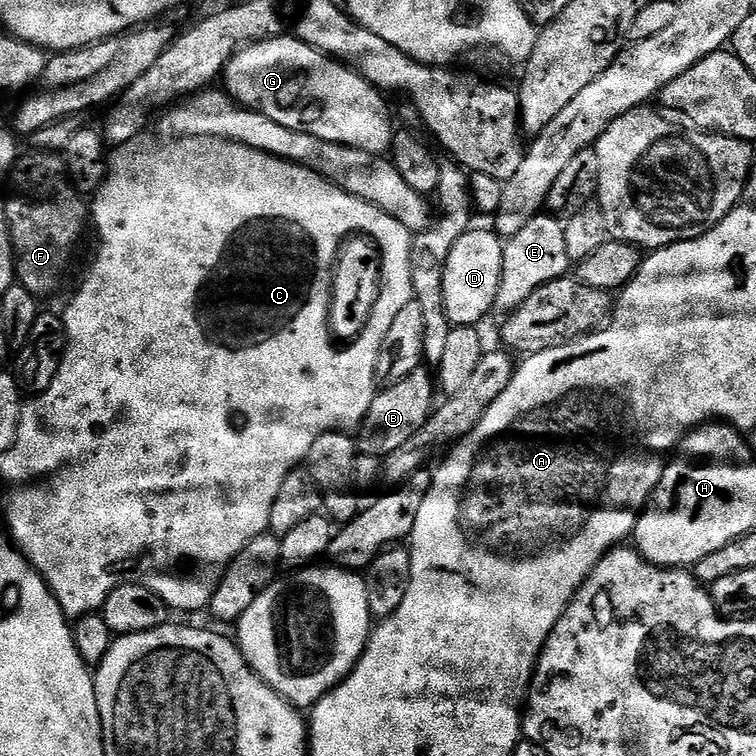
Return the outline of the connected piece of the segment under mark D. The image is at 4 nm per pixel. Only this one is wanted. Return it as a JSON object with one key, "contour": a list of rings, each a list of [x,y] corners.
{"contour":[[[473,227],[454,242],[450,258],[446,258],[446,274],[442,274],[442,298],[446,318],[457,328],[483,325],[488,315],[493,315],[498,286],[502,278],[502,258],[505,241],[495,231]]]}

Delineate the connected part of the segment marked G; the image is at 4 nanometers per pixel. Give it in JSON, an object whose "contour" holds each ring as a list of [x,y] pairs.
{"contour":[[[285,34],[272,40],[263,40],[241,48],[233,56],[222,73],[222,84],[227,95],[237,104],[252,108],[255,112],[266,114],[274,122],[286,126],[286,130],[298,130],[302,134],[314,134],[326,142],[345,144],[358,150],[384,154],[392,147],[392,116],[388,113],[385,93],[366,82],[356,72],[351,72],[345,64],[324,55],[317,48],[303,44],[295,35]]]}

